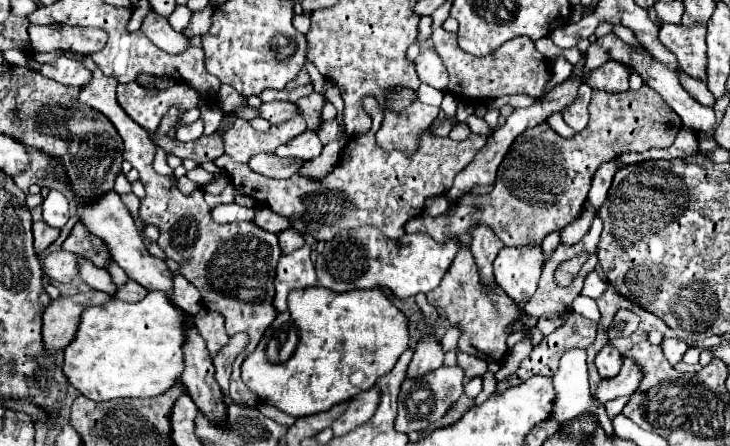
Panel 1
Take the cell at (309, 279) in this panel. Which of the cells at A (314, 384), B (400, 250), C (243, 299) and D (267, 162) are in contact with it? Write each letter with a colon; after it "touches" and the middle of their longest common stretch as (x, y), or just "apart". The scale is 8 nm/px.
A: touches (293, 290)
B: touches (316, 274)
C: touches (274, 285)
D: apart

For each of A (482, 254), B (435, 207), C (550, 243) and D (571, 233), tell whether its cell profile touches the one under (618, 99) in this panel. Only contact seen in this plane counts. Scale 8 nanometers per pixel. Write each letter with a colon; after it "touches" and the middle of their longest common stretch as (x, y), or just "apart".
A: touches (492, 230)
B: touches (440, 214)
C: touches (551, 232)
D: touches (578, 215)

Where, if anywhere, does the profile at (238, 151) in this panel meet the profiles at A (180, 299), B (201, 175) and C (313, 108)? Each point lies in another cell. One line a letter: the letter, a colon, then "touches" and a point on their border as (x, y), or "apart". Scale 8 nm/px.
A: apart
B: apart
C: touches (305, 121)

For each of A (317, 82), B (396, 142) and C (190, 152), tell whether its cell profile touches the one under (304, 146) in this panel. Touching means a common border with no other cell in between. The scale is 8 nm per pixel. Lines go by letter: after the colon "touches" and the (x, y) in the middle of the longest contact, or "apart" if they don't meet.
A: apart
B: apart
C: apart

